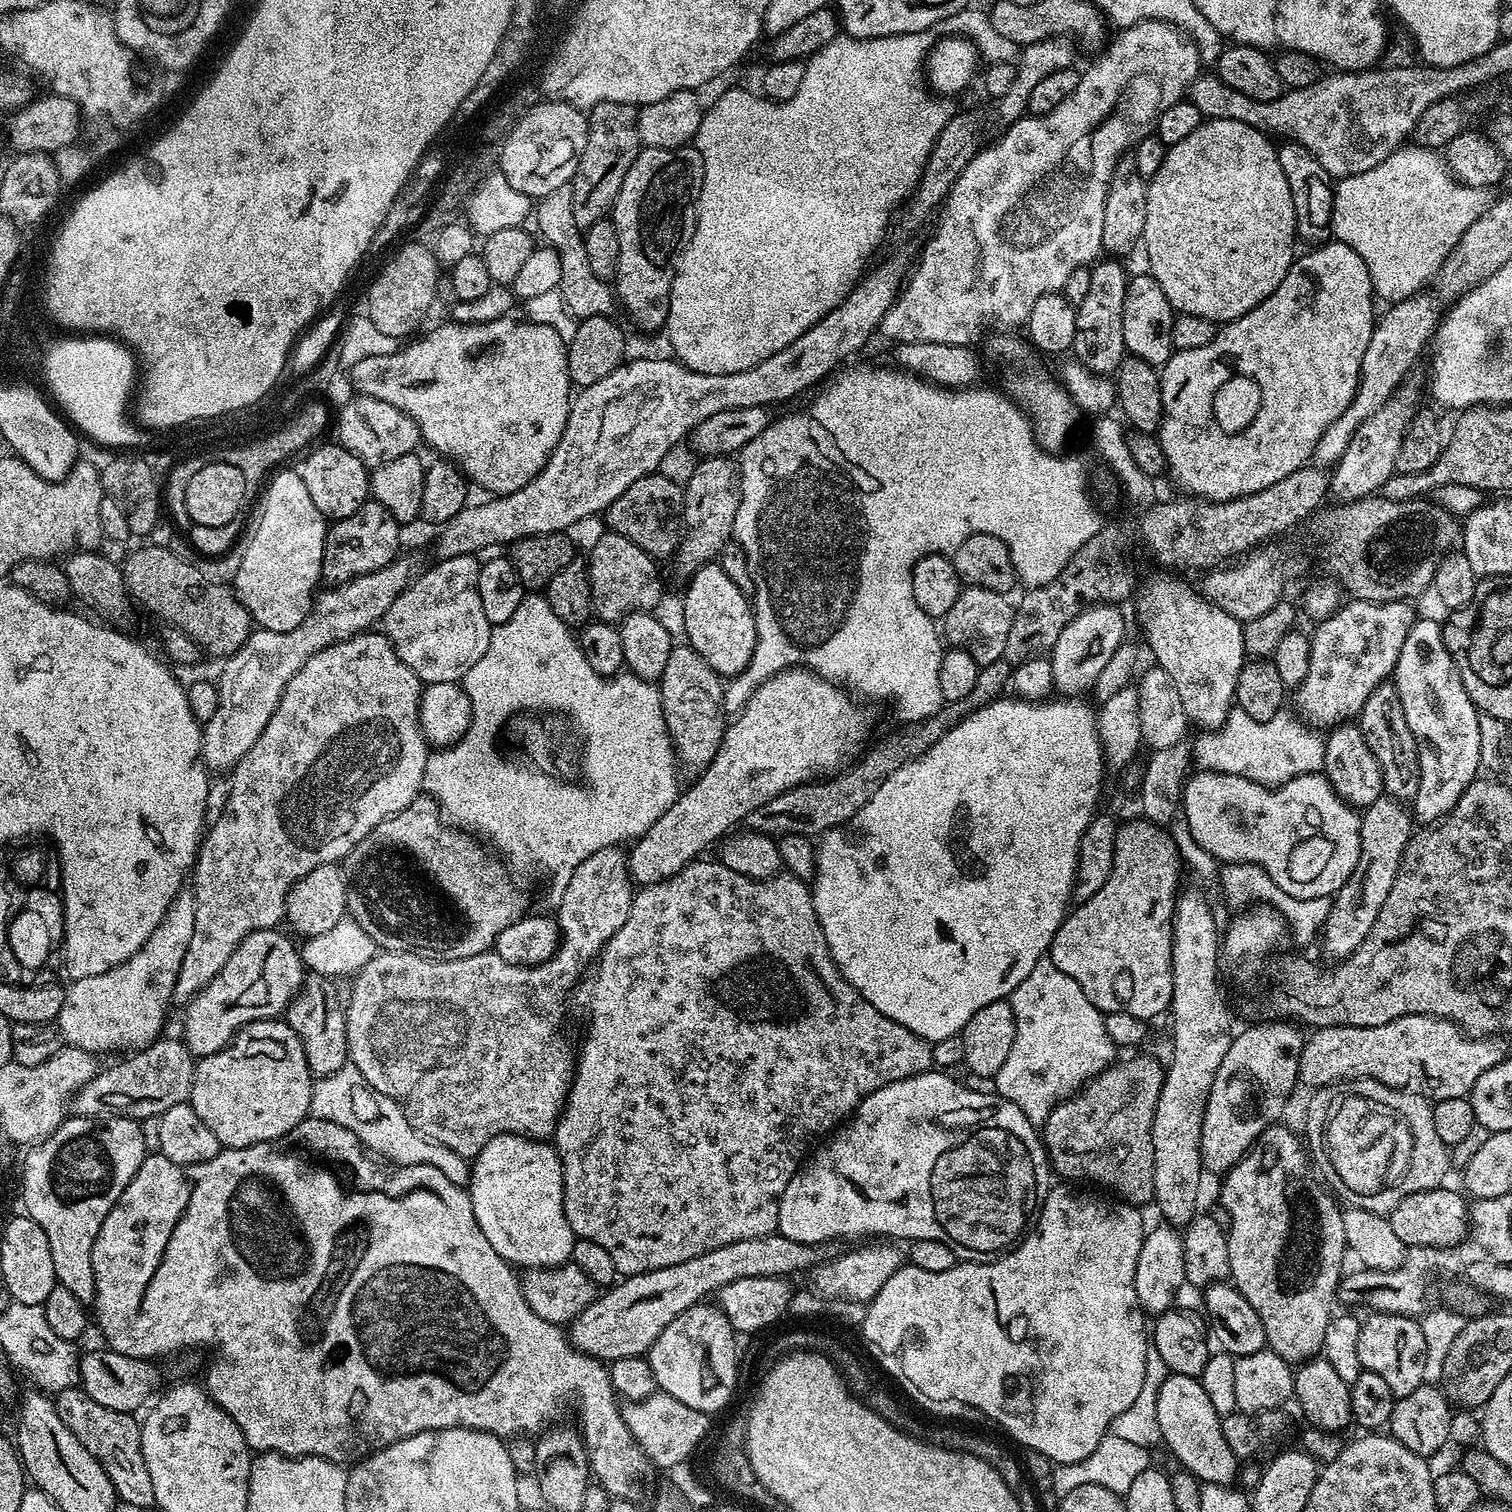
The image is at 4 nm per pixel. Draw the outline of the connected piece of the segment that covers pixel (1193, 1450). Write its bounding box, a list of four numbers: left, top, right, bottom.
[1158,1374,1238,1485]

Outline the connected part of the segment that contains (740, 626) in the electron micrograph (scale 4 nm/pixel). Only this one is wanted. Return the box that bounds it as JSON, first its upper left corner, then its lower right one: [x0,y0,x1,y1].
[684,563,756,678]

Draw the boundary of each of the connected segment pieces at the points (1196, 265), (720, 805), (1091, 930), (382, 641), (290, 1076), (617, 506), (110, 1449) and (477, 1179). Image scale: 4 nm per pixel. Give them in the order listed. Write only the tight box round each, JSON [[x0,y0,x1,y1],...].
[[1142,119,1298,326],[626,668,868,886],[1050,818,1182,1022],[174,630,430,1005],[190,1019,313,1148],[603,474,684,562],[55,1386,155,1510],[466,1132,578,1270]]

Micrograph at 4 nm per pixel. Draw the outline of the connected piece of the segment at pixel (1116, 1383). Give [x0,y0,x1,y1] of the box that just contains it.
[864,1187,1150,1465]

